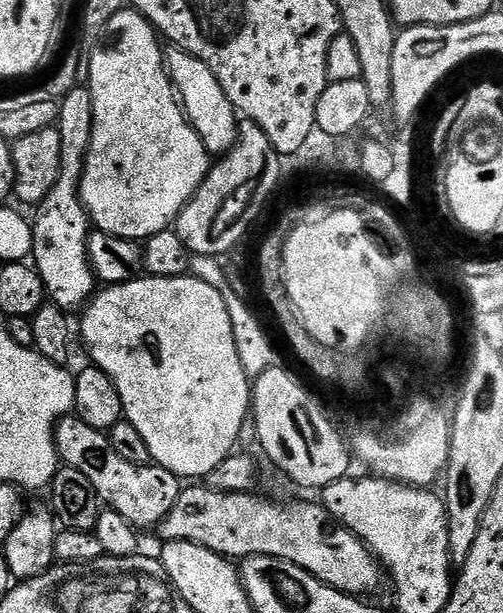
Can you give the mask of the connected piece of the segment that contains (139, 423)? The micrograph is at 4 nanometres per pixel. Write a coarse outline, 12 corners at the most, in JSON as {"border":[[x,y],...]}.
{"border":[[192,274],[102,287],[79,324],[152,463],[233,455],[251,378]]}

